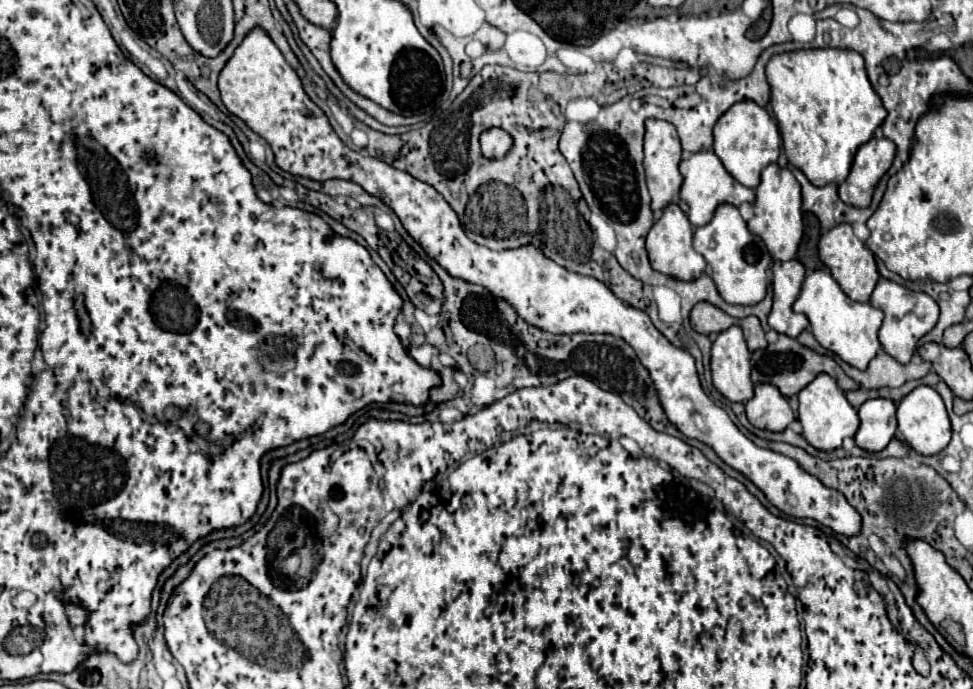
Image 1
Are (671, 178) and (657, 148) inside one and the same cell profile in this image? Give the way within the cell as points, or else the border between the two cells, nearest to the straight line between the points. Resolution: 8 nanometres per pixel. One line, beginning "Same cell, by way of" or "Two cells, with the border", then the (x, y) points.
Same cell, by way of (667, 163)

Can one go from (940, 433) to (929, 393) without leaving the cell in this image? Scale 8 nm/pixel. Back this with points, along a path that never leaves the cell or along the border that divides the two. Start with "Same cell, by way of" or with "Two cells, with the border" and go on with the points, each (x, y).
Same cell, by way of (929, 413)

